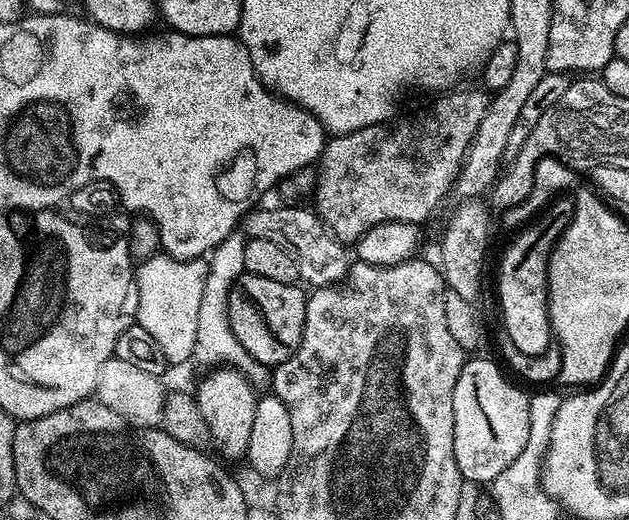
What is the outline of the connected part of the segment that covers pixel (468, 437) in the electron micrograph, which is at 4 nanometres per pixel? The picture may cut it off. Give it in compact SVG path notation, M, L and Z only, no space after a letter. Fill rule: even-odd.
M471 360L464 363L453 390L453 454L464 480L487 486L497 478L529 442L529 396L503 377L504 369L491 360Z

